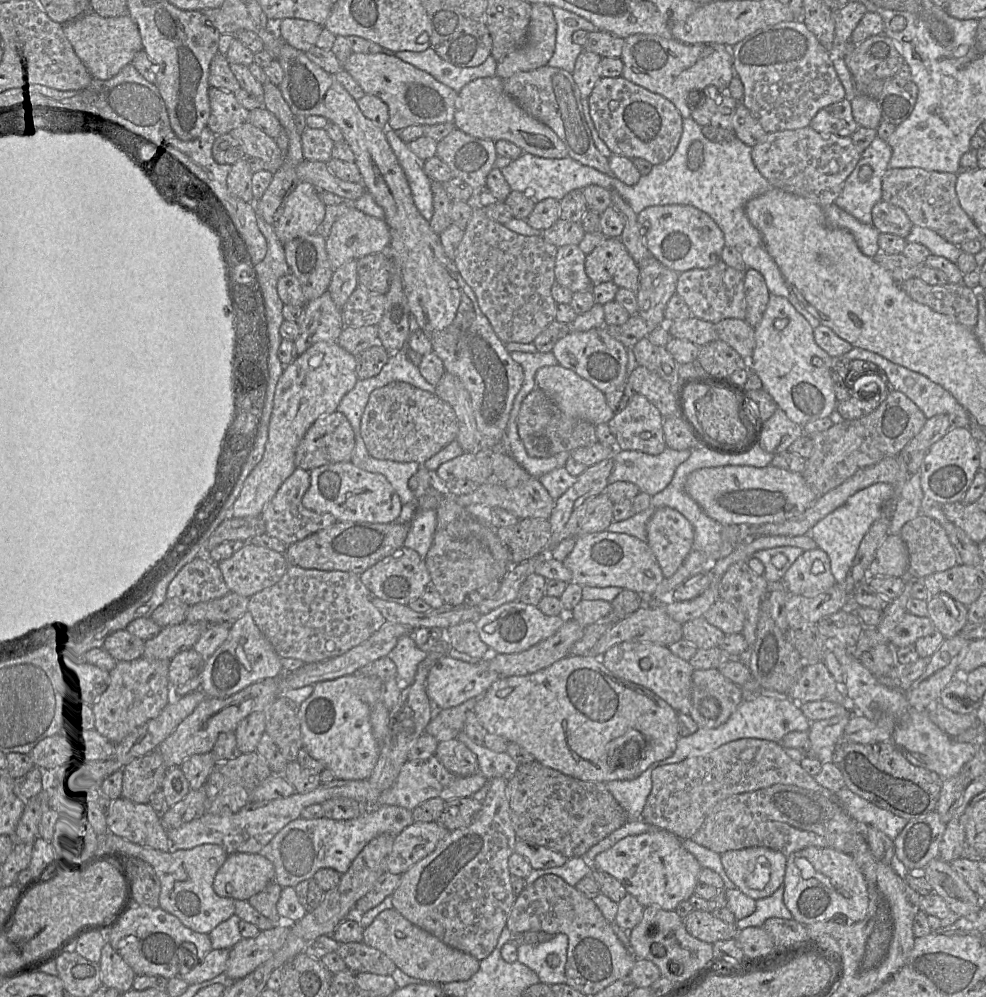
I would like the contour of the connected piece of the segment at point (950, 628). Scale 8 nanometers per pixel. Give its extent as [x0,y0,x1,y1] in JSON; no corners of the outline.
[927,593,968,637]

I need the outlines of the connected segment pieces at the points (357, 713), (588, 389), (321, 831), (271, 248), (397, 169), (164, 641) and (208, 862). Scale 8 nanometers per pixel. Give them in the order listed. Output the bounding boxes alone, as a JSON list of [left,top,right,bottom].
[[298,675,379,780],[535,364,615,425],[258,805,412,888],[255,212,290,424],[277,41,524,448],[142,622,212,661],[94,830,235,934]]

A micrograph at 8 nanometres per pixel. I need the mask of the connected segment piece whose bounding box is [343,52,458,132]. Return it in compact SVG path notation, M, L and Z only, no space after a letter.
M353 52L343 66L365 94L375 96L388 107L387 128L399 132L409 126L452 123L458 93L429 73L385 53Z

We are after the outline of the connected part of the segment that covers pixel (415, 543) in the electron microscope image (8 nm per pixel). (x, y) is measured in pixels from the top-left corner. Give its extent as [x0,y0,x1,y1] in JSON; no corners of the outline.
[404,510,437,558]

